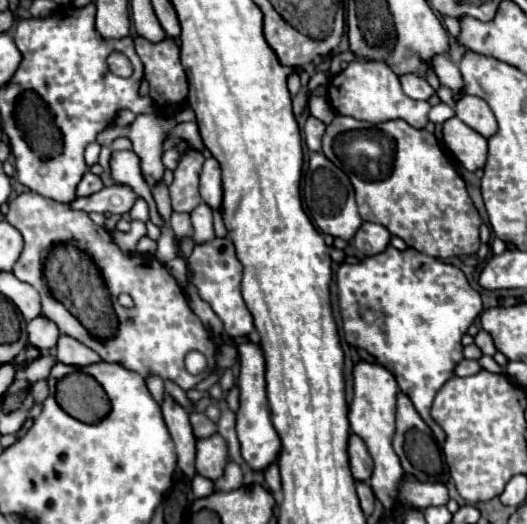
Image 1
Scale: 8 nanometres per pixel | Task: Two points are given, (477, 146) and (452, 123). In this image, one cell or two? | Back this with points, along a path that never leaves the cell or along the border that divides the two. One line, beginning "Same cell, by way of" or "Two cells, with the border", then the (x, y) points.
Same cell, by way of (465, 138)

